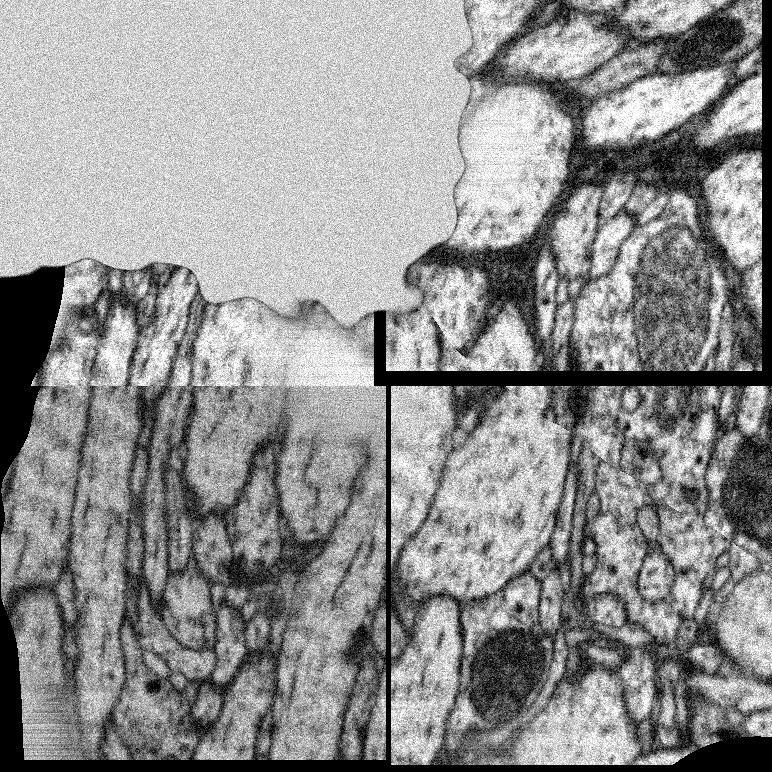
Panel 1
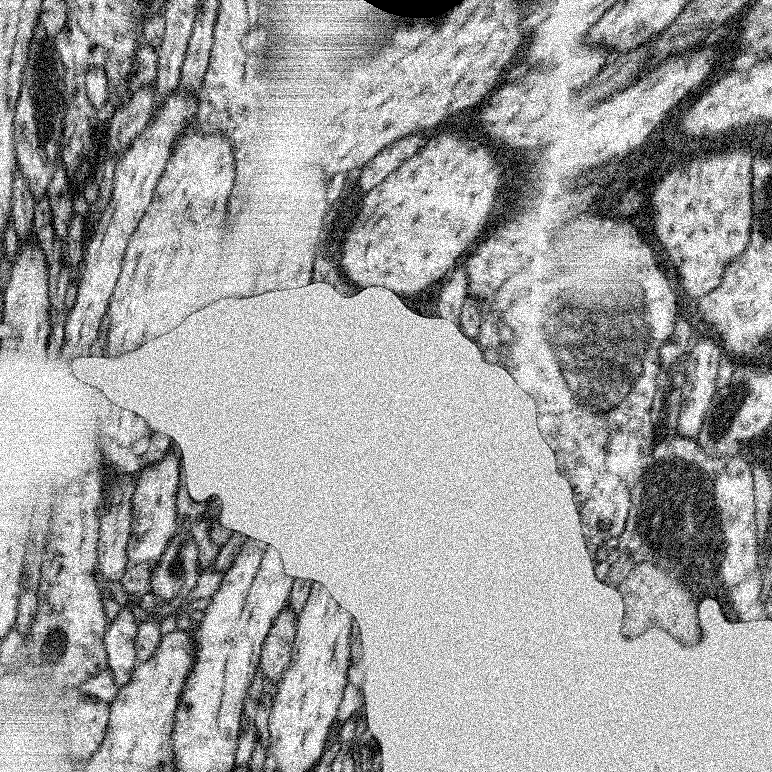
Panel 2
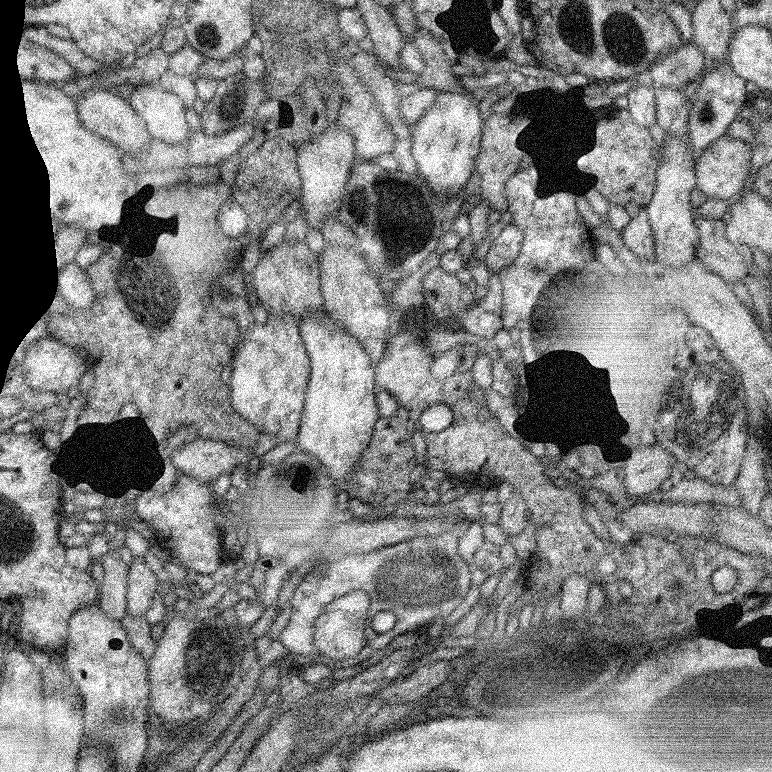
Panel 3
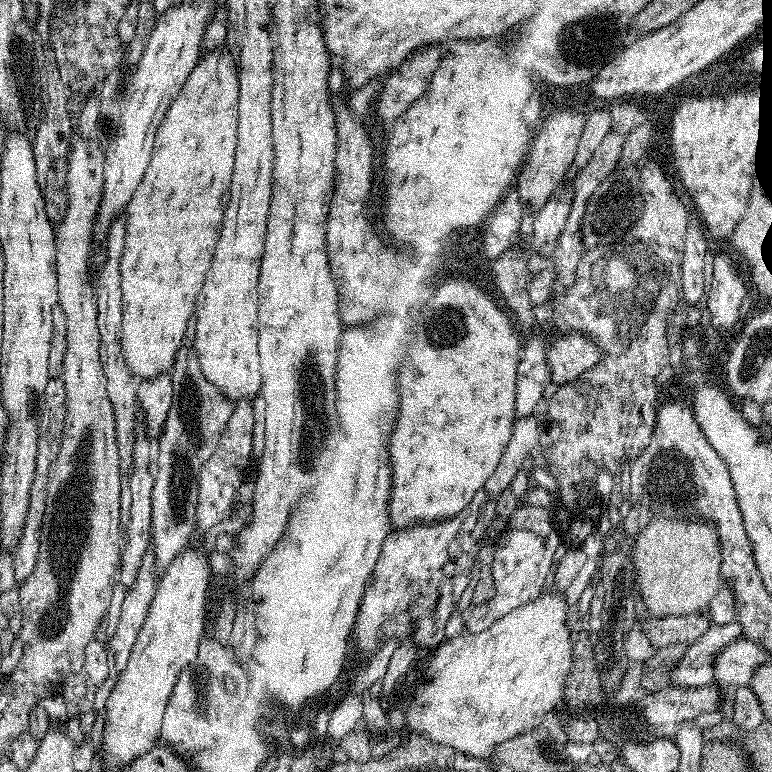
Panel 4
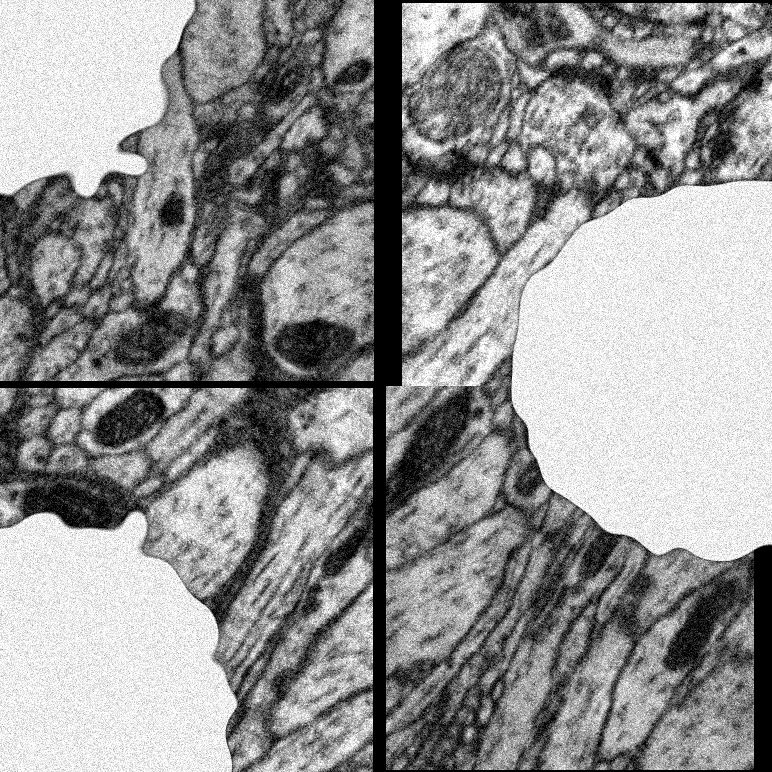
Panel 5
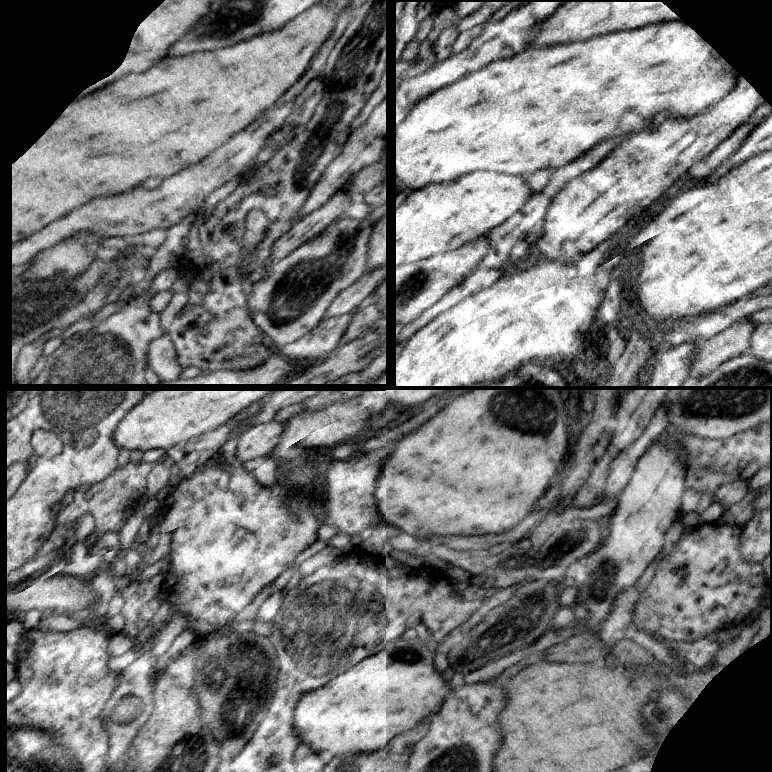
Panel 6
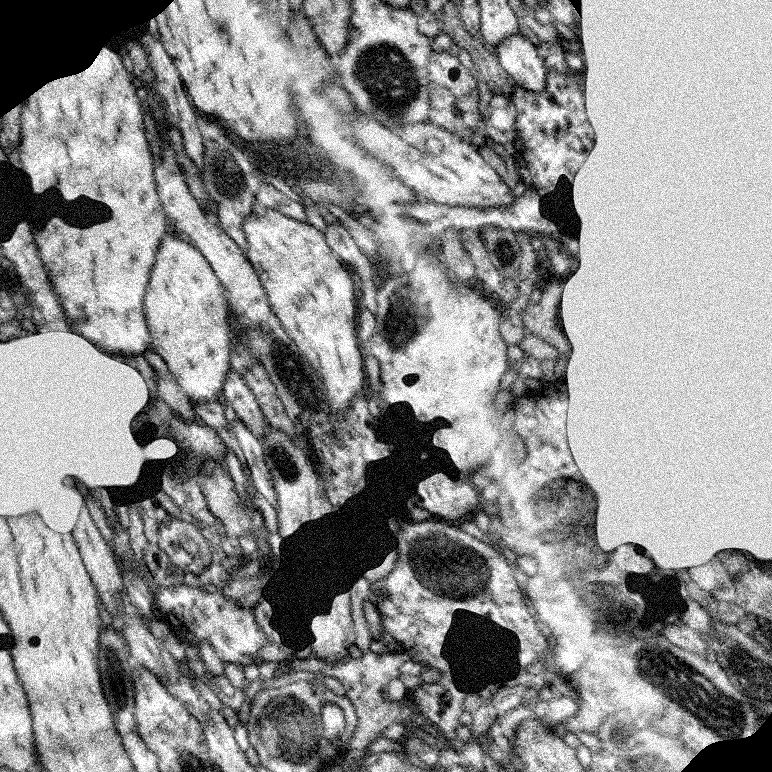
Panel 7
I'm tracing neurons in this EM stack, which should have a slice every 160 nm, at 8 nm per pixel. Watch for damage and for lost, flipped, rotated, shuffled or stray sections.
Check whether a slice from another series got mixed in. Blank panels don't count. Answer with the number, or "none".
3

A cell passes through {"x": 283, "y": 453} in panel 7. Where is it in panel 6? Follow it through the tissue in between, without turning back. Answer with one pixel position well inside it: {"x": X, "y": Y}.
{"x": 170, "y": 415}

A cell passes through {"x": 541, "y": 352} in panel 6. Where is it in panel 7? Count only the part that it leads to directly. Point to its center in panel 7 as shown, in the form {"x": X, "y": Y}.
{"x": 311, "y": 287}

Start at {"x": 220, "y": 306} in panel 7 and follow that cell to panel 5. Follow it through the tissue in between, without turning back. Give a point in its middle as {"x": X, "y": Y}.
{"x": 466, "y": 492}

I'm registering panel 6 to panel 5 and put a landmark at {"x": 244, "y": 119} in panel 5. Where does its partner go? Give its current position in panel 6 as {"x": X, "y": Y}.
{"x": 504, "y": 649}

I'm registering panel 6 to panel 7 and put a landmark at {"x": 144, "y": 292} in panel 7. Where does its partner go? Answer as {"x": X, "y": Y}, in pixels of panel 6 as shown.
{"x": 487, "y": 162}

